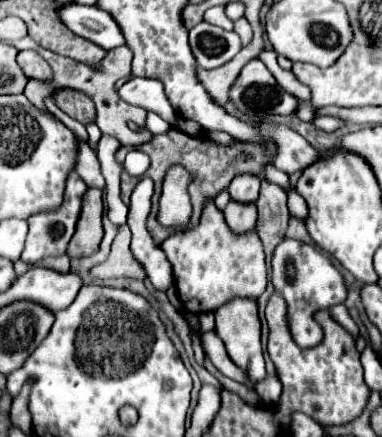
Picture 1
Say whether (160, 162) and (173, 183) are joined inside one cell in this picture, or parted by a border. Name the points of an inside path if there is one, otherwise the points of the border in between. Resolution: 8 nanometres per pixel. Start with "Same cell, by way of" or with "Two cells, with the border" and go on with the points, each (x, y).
Two cells, with the border (177, 229), (175, 227), (162, 227), (162, 224), (157, 222), (163, 176), (171, 166), (180, 164), (189, 170), (189, 173), (193, 176), (190, 184)

